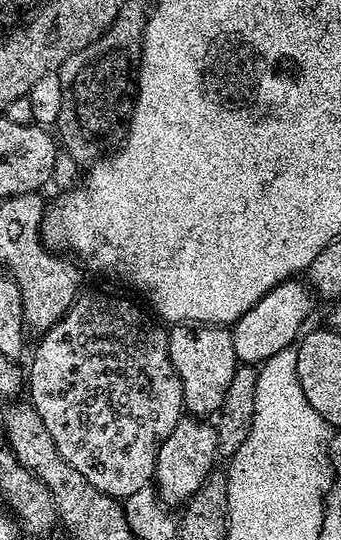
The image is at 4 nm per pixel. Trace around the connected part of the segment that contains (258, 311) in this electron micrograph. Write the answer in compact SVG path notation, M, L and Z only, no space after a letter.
M300 280L283 282L266 292L266 296L262 296L262 300L258 300L258 304L254 304L254 308L250 308L250 312L246 312L231 327L237 363L259 364L270 360L274 352L289 349L305 329L304 321L312 310L312 298L313 291Z

